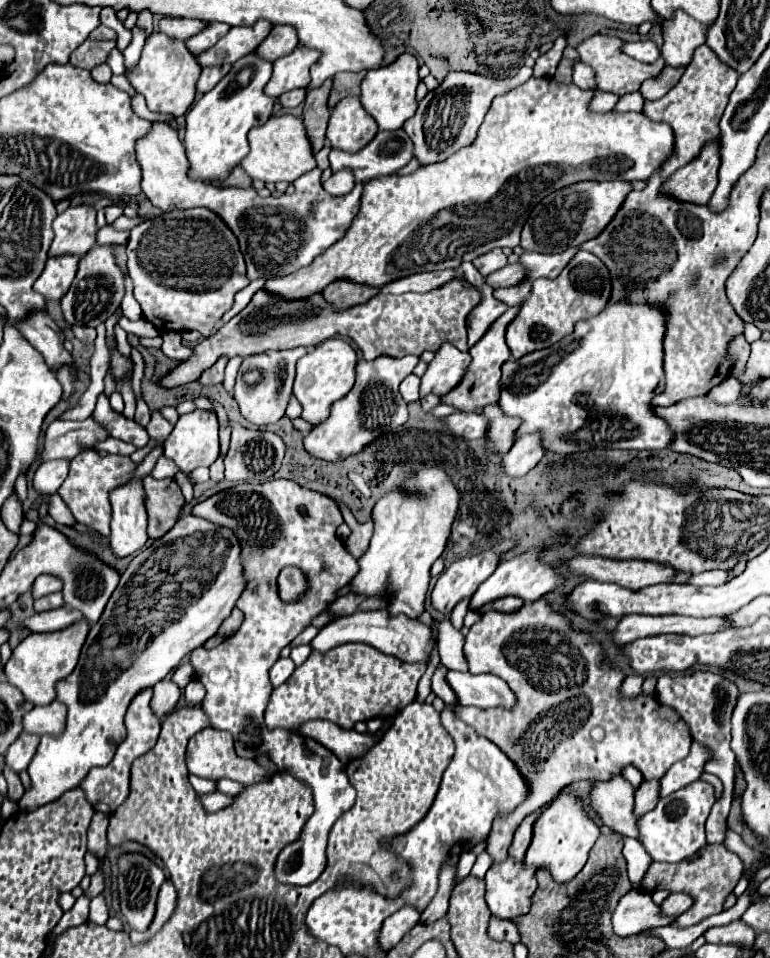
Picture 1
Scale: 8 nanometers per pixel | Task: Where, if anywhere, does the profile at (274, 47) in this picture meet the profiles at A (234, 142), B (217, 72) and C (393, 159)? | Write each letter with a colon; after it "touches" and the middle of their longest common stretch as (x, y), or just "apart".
A: touches (263, 57)
B: apart
C: apart

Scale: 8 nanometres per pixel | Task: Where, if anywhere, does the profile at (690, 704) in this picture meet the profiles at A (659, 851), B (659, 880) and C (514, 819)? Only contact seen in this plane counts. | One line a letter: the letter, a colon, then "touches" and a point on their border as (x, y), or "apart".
A: touches (706, 821)
B: touches (714, 843)
C: touches (678, 712)

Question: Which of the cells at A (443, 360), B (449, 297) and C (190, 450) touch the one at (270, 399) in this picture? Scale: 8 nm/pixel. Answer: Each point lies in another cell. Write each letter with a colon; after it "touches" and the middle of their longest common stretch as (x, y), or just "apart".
A: apart
B: touches (276, 350)
C: apart

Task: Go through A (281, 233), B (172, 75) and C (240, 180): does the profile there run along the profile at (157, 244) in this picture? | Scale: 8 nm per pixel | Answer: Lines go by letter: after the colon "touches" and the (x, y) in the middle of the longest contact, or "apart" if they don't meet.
A: touches (228, 228)
B: apart
C: apart

